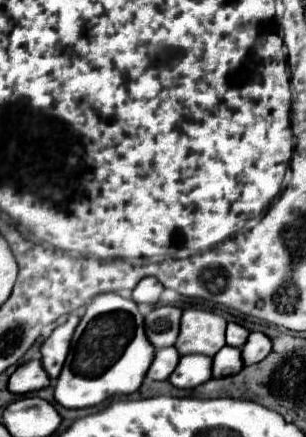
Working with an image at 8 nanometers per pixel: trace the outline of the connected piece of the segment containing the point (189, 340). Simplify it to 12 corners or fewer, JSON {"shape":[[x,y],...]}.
{"shape":[[188,308],[176,350],[214,356],[226,344],[226,320]]}

